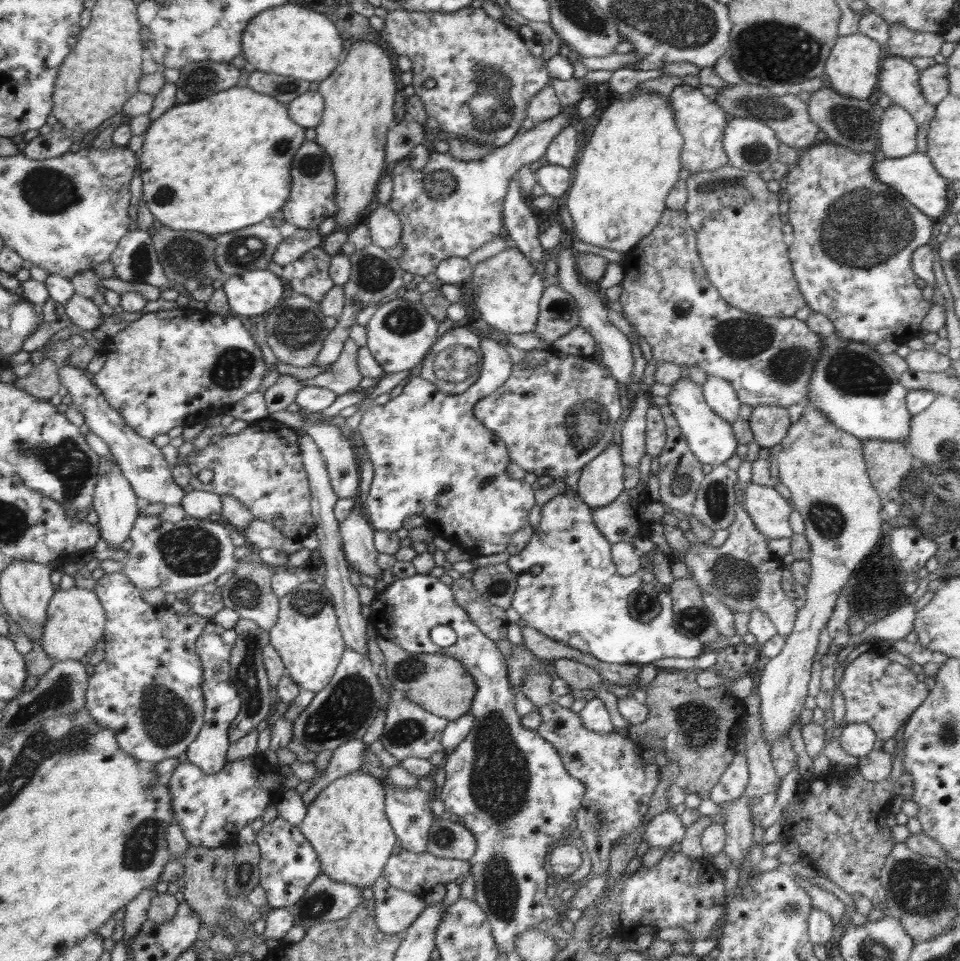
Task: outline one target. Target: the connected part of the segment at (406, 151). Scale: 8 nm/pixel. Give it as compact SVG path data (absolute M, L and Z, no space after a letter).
M407 117L390 127L385 145L386 161L397 163L408 158L416 146L425 143L427 133L428 131L423 125Z

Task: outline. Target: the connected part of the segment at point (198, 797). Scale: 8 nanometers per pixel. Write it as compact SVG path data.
M261 752L243 760L233 760L233 762L224 765L224 768L216 774L206 774L196 764L186 761L178 765L165 780L170 793L172 793L174 822L180 826L180 830L192 846L202 846L202 848L227 846L228 842L237 838L239 830L250 826L254 820L262 817L266 808L276 805L284 790L283 778L279 769L268 764Z

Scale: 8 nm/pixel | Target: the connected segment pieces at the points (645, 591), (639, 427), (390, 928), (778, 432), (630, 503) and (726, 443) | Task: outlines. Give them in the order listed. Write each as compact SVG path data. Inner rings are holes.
M655 578L651 582L642 582L627 598L627 610L637 622L650 624L661 613L659 594L666 586Z
M644 389L633 395L632 412L622 422L620 448L624 466L639 465L640 458L646 454L646 418L650 407L648 395Z
M383 876L376 879L373 890L376 926L387 935L402 936L428 905L424 897L393 888Z
M754 406L749 426L753 439L765 448L772 448L784 440L791 422L784 406Z
M638 483L632 489L625 488L614 502L592 508L594 525L611 545L616 542L633 544L634 538L648 537L651 524L644 515L651 503L648 490L648 483Z
M680 378L676 384L671 385L671 393L666 396L670 401L670 409L677 419L680 430L694 456L704 464L712 466L724 465L736 454L738 441L732 431L732 425L713 413L706 403L700 384L690 378Z

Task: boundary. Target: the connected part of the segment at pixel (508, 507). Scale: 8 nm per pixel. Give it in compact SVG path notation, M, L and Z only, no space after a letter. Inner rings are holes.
M481 339L480 348L483 356L482 369L477 380L472 382L472 385L470 385L466 391L460 394L445 393L431 382L428 382L417 375L408 380L408 383L405 384L400 395L390 399L384 405L378 405L372 402L371 406L362 414L362 420L360 420L360 424L358 424L357 428L373 464L374 474L365 506L366 512L368 512L367 517L369 518L369 523L372 525L372 528L394 532L403 526L406 517L414 514L424 515L424 518L426 518L428 522L428 526L430 526L430 529L434 532L435 536L441 536L444 540L450 542L452 546L457 545L459 548L462 548L462 550L467 552L471 558L476 558L481 555L488 556L490 554L498 554L498 552L506 551L512 535L528 523L528 512L530 512L532 506L536 504L536 500L534 499L536 485L531 485L524 480L516 480L508 476L506 469L511 460L506 444L504 444L492 430L484 426L480 420L475 418L474 406L476 402L479 402L481 398L496 392L496 389L499 389L500 386L508 380L513 367L506 348L494 339Z

